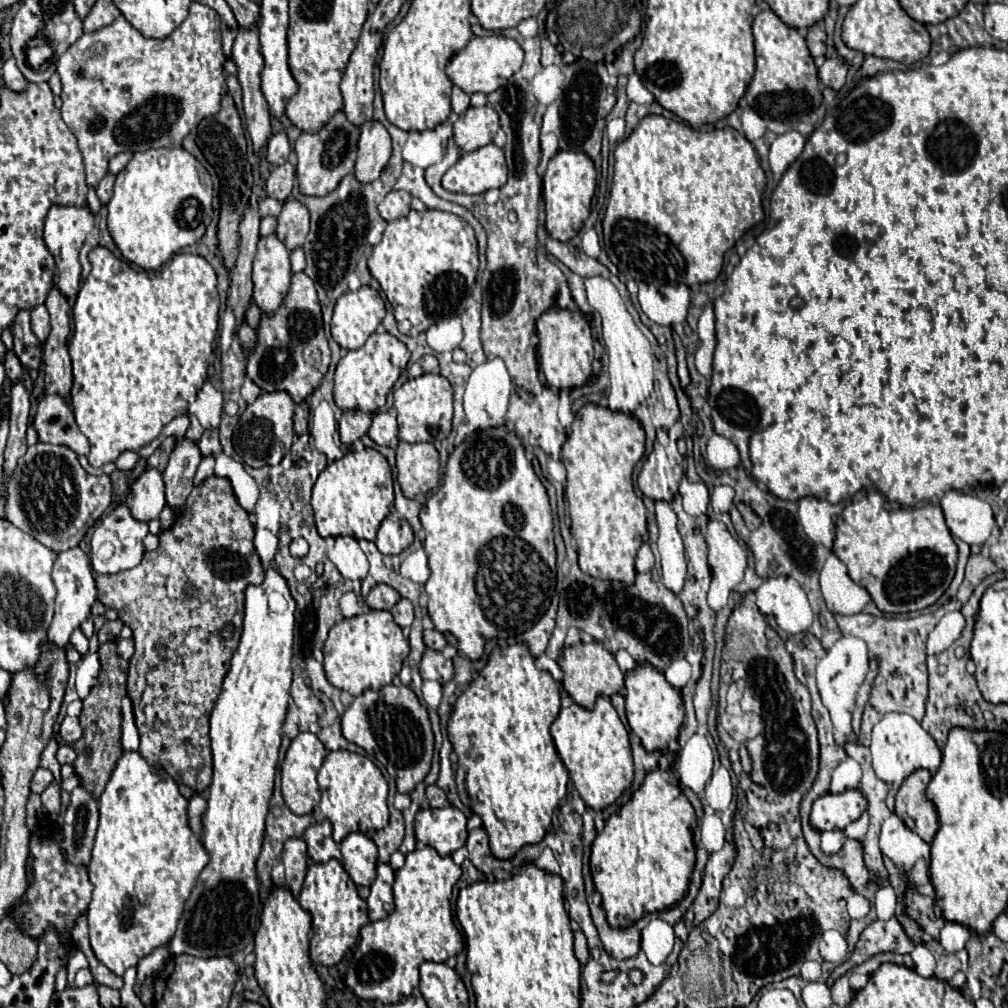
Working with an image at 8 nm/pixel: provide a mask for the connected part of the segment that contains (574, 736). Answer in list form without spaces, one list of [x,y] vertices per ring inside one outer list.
[[[599,696],[593,708],[583,708],[575,702],[561,708],[559,716],[551,724],[551,736],[579,796],[587,806],[603,810],[605,806],[613,804],[625,788],[631,786],[633,758],[629,734],[607,696]]]

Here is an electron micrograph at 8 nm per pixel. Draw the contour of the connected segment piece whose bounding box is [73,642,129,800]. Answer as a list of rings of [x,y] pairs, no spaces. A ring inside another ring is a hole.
[[[107,642],[99,648],[99,660],[101,660],[101,672],[97,684],[91,688],[89,696],[83,700],[81,710],[81,724],[83,724],[83,736],[73,744],[77,758],[73,762],[75,774],[81,780],[81,786],[93,794],[97,800],[109,780],[111,768],[115,766],[115,760],[123,754],[121,748],[121,702],[127,696],[125,682],[127,682],[127,668],[129,664],[125,660],[119,660],[115,654],[115,642]]]

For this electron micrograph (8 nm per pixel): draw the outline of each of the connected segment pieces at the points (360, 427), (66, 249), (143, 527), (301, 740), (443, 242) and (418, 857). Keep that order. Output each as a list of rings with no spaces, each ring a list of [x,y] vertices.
[[[345,410],[341,420],[339,420],[339,434],[341,434],[341,442],[345,446],[351,446],[355,440],[359,440],[361,436],[367,434],[371,426],[371,416],[363,414],[359,410]]]
[[[53,204],[47,220],[45,220],[45,244],[49,248],[49,252],[55,258],[57,264],[57,286],[61,290],[63,296],[73,296],[79,290],[79,272],[81,272],[81,264],[79,264],[79,250],[87,238],[87,234],[95,228],[95,216],[93,212],[85,206],[61,206],[61,204]]]
[[[125,504],[117,506],[111,514],[103,516],[97,522],[95,532],[91,536],[91,564],[93,564],[93,570],[97,574],[117,574],[121,570],[135,568],[143,558],[143,552],[145,552],[143,538],[147,536],[147,532],[149,532],[147,522],[135,520]]]
[[[301,732],[289,746],[285,754],[285,762],[281,768],[281,788],[283,788],[283,798],[285,804],[289,806],[291,812],[295,814],[311,814],[315,806],[319,804],[319,786],[317,786],[317,772],[327,756],[325,746],[321,740],[311,734],[311,732]]]
[[[411,210],[399,220],[391,220],[383,232],[383,240],[373,248],[373,254],[367,260],[373,278],[381,284],[381,290],[387,296],[387,302],[393,308],[399,332],[407,336],[417,336],[425,332],[431,324],[453,318],[459,312],[461,302],[471,294],[478,274],[479,254],[475,232],[463,218],[441,212],[441,210]]]
[[[425,846],[407,854],[405,866],[395,872],[395,910],[377,922],[361,928],[361,940],[347,968],[345,984],[361,1000],[395,1004],[417,988],[417,968],[423,962],[445,962],[463,950],[463,938],[453,924],[451,892],[461,878],[461,868],[451,856],[439,856]]]

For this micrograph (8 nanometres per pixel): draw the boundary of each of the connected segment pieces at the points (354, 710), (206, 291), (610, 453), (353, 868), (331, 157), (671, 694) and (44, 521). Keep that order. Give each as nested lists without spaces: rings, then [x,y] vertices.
[[[391,684],[379,692],[363,692],[341,716],[341,728],[349,742],[361,746],[387,768],[397,780],[399,792],[411,792],[427,776],[433,758],[433,732],[427,710],[421,710],[421,702],[411,688]]]
[[[95,246],[89,252],[91,272],[85,280],[85,284],[79,290],[77,302],[73,306],[73,320],[75,320],[75,334],[69,344],[69,356],[73,362],[73,388],[71,388],[71,404],[75,412],[77,426],[87,436],[91,452],[89,452],[89,464],[91,466],[103,466],[107,462],[115,462],[117,456],[125,450],[139,450],[141,446],[147,446],[151,440],[159,436],[165,424],[169,424],[175,416],[185,414],[189,404],[195,402],[197,392],[201,390],[203,382],[207,380],[207,358],[213,352],[213,340],[217,334],[217,320],[219,320],[219,296],[217,296],[217,276],[209,262],[197,254],[177,254],[170,260],[170,266],[165,264],[159,271],[139,271],[129,266],[129,263],[121,258],[115,258],[107,248]]]
[[[585,404],[571,424],[571,434],[561,446],[561,462],[567,470],[565,496],[571,516],[571,534],[577,542],[579,566],[589,576],[601,580],[621,580],[631,584],[635,580],[635,554],[647,538],[647,508],[633,488],[633,468],[645,452],[645,432],[641,422],[633,414],[625,414],[611,408],[599,408],[597,404]]]
[[[349,834],[341,842],[343,868],[351,876],[351,880],[359,886],[371,886],[375,880],[377,866],[377,848],[371,838],[365,834]]]
[[[339,110],[333,120],[321,128],[315,134],[301,134],[295,142],[297,152],[297,180],[299,180],[299,192],[303,196],[327,196],[331,194],[339,182],[353,170],[355,156],[357,156],[357,140],[359,140],[359,128],[347,122],[343,116],[343,110]]]
[[[641,662],[631,672],[625,674],[625,708],[627,708],[627,720],[631,730],[639,736],[641,744],[651,750],[665,750],[669,740],[677,738],[679,728],[685,720],[685,706],[679,690],[675,690],[663,672],[659,672],[653,664]]]
[[[37,442],[19,458],[7,484],[5,518],[53,552],[75,548],[111,504],[109,476],[91,476],[67,446]]]

